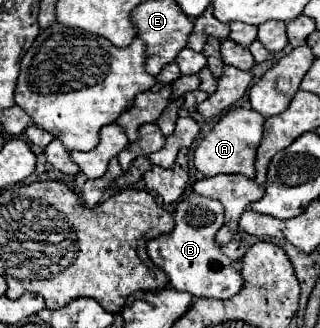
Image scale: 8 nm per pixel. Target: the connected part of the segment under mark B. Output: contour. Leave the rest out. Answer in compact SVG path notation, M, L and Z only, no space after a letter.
M192 194L190 198L178 202L174 212L174 230L160 234L158 238L148 240L150 260L162 268L168 276L168 282L174 290L192 294L194 298L220 298L228 300L242 288L242 276L238 266L220 252L220 246L214 242L214 234L224 222L224 208L218 200Z

